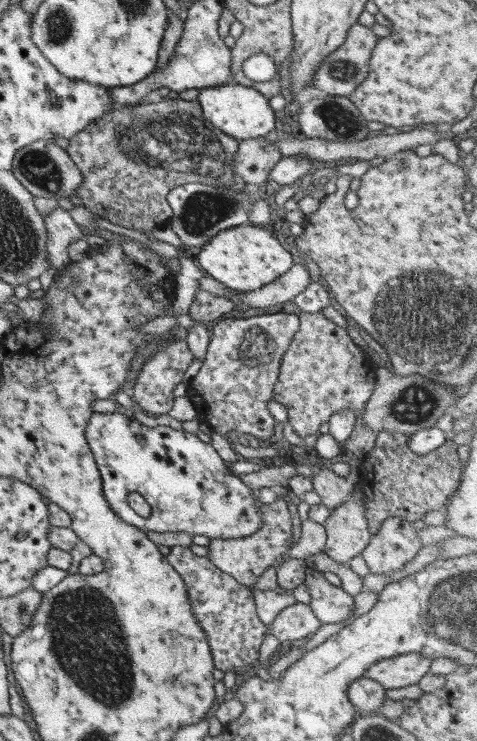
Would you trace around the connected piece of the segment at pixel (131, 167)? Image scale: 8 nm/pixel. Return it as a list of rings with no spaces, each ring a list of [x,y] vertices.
[[[157,89],[128,108],[113,109],[105,117],[89,122],[88,126],[68,140],[65,152],[83,177],[80,185],[75,188],[75,194],[83,207],[113,224],[141,231],[167,224],[171,211],[165,197],[174,186],[193,182],[234,186],[241,179],[232,171],[232,160],[237,147],[238,140],[222,134],[203,119],[196,100],[188,99],[187,95],[169,100],[162,98]]]

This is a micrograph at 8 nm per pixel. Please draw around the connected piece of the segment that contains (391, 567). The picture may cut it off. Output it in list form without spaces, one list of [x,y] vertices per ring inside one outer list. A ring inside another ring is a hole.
[[[389,517],[383,520],[376,533],[370,536],[369,543],[360,554],[371,573],[389,575],[403,569],[421,548],[417,531],[408,520],[401,517]]]

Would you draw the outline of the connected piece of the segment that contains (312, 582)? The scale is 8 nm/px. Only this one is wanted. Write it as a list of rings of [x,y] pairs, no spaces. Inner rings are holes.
[[[306,568],[304,584],[309,594],[310,610],[321,624],[337,624],[352,620],[353,597],[341,588],[331,586],[319,571]]]

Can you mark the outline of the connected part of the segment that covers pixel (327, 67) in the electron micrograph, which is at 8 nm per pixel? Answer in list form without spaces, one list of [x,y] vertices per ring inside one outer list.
[[[359,23],[351,25],[342,45],[338,46],[315,67],[315,71],[311,75],[311,87],[324,92],[327,96],[351,95],[355,91],[355,87],[362,84],[364,78],[367,77],[369,56],[377,44],[377,39],[369,27],[359,25]]]

